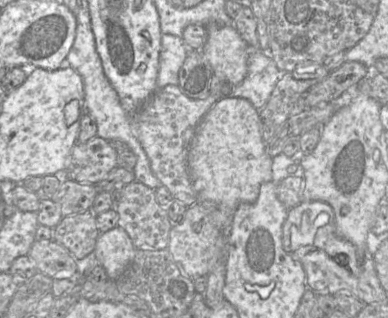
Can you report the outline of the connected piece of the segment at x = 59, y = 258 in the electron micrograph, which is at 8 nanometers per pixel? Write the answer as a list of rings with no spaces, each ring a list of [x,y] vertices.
[[[54,240],[35,241],[28,253],[37,271],[48,277],[67,277],[79,272],[79,262]]]

